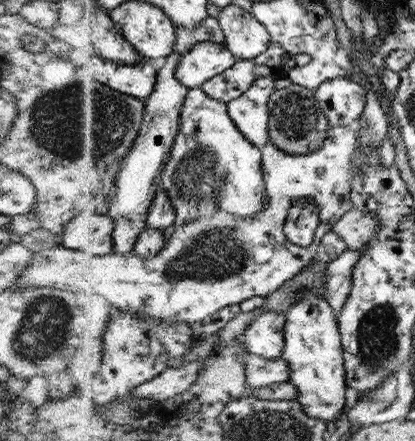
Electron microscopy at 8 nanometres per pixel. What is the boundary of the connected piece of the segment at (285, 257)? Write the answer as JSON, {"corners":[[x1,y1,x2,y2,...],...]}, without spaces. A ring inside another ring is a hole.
{"corners":[[271,77,259,79,245,95,229,103,231,117,234,117,239,129,263,151,263,169,268,195,266,211,248,219,235,216,233,213,209,215,191,224,174,226,169,232,166,248,155,257,139,256,135,251,131,254,115,251,113,254,95,256,95,271,93,271,95,285,103,285,103,293,111,297,116,309,137,312,139,317,147,320,155,318,165,322,195,324,221,312,226,307,243,303,252,297,269,297,275,291,279,291,285,283,289,283,293,277,297,277,299,273,303,273,313,265,324,237,332,232,335,223,349,211,347,203,331,203,331,201,343,201,351,194,354,181,354,155,358,151,359,141,357,133,346,126,331,126,330,135,327,136,323,147,313,153,291,154,276,146,271,140,270,132,270,103,276,90,275,81],[306,197,314,197,315,202,322,209,322,223,318,227,315,241,309,247,295,245,285,233,289,209,297,200,304,201]]}

